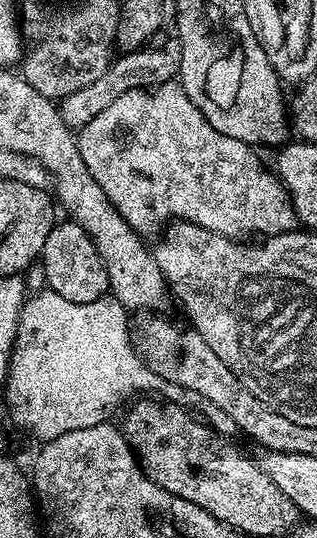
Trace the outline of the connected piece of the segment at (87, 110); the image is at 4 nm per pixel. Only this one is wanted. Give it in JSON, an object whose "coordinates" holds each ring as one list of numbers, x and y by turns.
{"coordinates":[[171,40,162,50,160,48,143,48,140,50,131,50,115,57,110,63,110,67,88,88,80,88,80,92,72,92,72,96,61,99,60,109,62,118,66,121,67,126,71,128,80,128,96,116,96,112,104,112,116,96,120,96,129,90,141,90,143,88,153,88,173,82,179,77,181,68,181,44,178,40]]}

